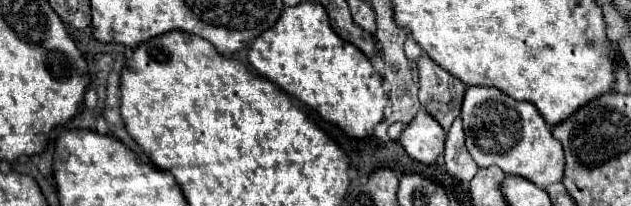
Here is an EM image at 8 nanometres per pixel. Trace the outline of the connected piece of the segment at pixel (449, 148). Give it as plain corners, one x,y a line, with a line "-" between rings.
461,117
453,121
453,125
447,131
445,141
445,167
447,173
461,185
467,187
473,175
477,173
477,163
471,159
467,147
465,147
465,131
461,125

